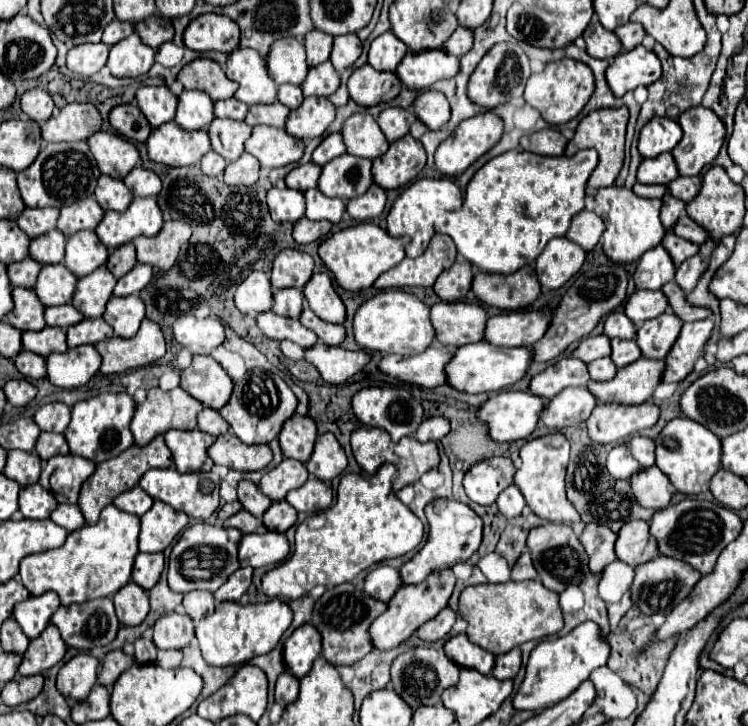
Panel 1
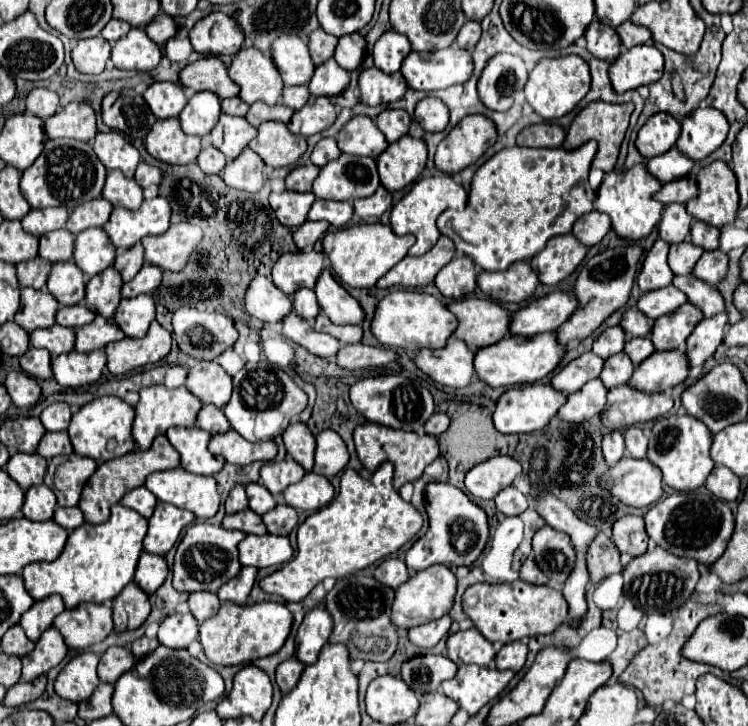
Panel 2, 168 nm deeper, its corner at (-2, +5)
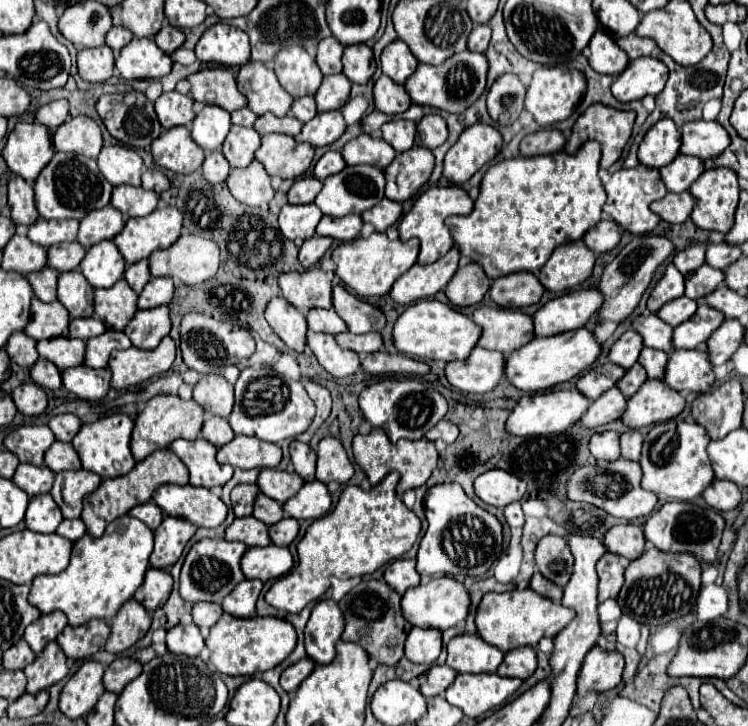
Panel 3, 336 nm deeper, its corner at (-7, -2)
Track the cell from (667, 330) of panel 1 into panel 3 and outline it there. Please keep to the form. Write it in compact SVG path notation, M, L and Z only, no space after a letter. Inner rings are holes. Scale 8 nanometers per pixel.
M699 305L697 313L675 327L673 331L673 345L675 349L697 349L699 345L709 341L709 335L725 321L725 315L721 311L709 307L709 305Z

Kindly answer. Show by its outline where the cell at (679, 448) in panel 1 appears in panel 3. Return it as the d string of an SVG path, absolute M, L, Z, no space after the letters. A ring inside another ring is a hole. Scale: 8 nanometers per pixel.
M665 421L665 423L657 423L643 441L643 449L641 449L641 459L639 465L643 469L643 479L641 479L641 487L647 491L657 493L659 497L667 497L667 499L675 499L675 501L691 501L697 495L701 495L711 483L713 483L713 469L707 457L707 443L709 443L709 435L705 431L705 427L701 427L695 421Z

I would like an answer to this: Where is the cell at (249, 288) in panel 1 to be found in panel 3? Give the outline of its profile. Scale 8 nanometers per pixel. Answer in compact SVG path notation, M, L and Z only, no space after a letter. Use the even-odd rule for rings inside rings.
M283 297L271 299L269 307L265 309L265 319L289 349L297 353L305 351L307 321L305 321L305 315L297 307L293 307Z

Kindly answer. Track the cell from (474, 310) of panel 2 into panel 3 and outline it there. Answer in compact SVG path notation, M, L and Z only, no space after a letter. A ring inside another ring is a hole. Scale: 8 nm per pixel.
M479 307L473 313L473 321L483 327L479 347L513 353L527 345L533 337L533 319L515 309L501 307Z

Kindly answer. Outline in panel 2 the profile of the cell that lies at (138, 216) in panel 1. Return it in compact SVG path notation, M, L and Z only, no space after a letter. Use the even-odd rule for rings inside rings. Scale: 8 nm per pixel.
M162 196L144 200L138 210L114 208L104 230L112 244L120 250L132 248L144 236L164 234L170 226L170 204Z

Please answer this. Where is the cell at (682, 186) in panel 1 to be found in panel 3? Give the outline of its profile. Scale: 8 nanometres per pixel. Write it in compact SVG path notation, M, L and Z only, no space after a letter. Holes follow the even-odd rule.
M689 191L667 193L663 199L651 203L651 211L655 215L661 215L661 219L667 223L685 223L685 219L691 215L693 205L695 199L689 195Z

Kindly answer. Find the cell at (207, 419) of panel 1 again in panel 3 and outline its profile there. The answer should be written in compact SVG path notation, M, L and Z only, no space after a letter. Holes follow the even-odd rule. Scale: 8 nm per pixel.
M211 417L211 419L207 419L207 421L203 423L201 435L203 435L203 439L207 439L209 443L213 443L217 449L223 447L225 443L229 443L229 441L235 437L233 429L229 427L227 419L223 419L223 417Z

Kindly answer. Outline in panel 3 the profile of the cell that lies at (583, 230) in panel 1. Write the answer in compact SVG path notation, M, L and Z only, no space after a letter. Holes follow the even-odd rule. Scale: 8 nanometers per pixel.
M603 219L585 233L583 241L595 253L613 251L621 241L621 227L611 219Z

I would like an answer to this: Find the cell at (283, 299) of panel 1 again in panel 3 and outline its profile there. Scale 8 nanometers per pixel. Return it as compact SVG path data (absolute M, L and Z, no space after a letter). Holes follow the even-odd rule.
M311 309L307 313L307 323L309 323L309 329L315 333L339 335L347 331L347 323L333 309Z

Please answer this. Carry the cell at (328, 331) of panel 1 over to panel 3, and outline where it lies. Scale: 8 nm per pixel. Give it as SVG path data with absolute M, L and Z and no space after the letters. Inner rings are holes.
M349 331L341 333L335 337L337 343L345 349L351 349L359 355L369 355L369 353L375 353L383 347L383 339L381 339L381 333L363 333L363 335L353 335Z

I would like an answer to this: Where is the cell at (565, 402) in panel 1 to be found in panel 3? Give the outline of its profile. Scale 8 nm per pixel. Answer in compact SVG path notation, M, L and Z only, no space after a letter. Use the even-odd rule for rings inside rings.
M613 387L609 393L601 395L591 403L589 411L581 417L581 425L599 427L599 425L611 423L615 419L621 419L625 409L627 409L627 399L617 387Z

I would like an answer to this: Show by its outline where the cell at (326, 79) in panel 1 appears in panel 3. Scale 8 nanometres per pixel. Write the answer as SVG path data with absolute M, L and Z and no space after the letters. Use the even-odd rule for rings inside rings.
M343 73L327 75L319 91L315 93L315 103L319 113L341 109L349 99L349 91L351 91L351 81Z

